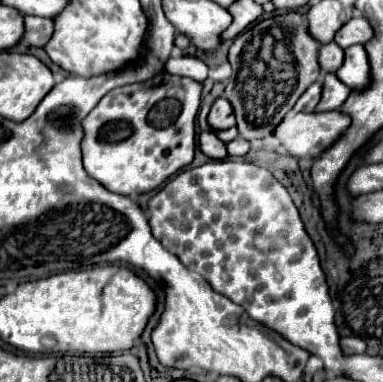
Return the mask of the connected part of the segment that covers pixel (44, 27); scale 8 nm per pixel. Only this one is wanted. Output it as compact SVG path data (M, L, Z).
M23 16L25 22L25 32L23 32L23 40L31 46L41 48L53 32L53 24L49 18L39 18L39 16Z

